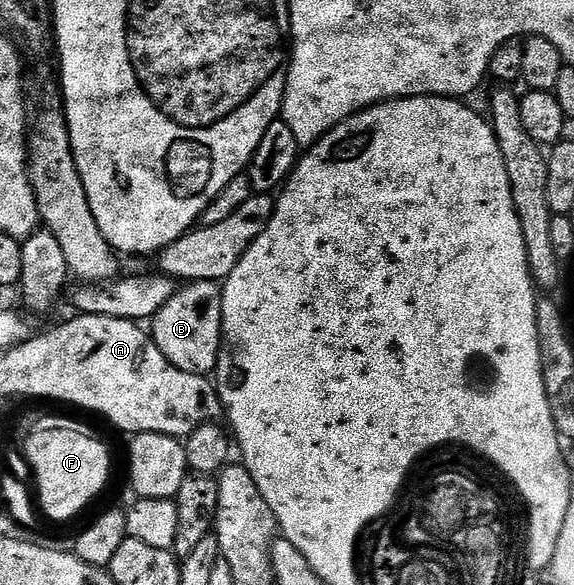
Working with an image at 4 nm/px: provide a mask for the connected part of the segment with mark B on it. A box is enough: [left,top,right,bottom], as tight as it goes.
[151,282,223,377]

